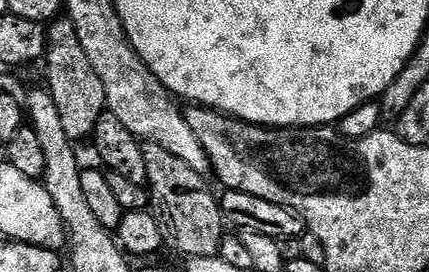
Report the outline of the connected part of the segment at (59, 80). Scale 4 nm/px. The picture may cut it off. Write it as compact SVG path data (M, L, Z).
M75 39L57 46L56 49L54 46L45 58L46 65L45 85L57 103L57 111L61 111L61 123L65 123L65 135L75 143L80 143L79 141L85 140L86 137L88 140L108 112L105 83L101 81L101 75L97 75L93 63L89 61L89 55Z

